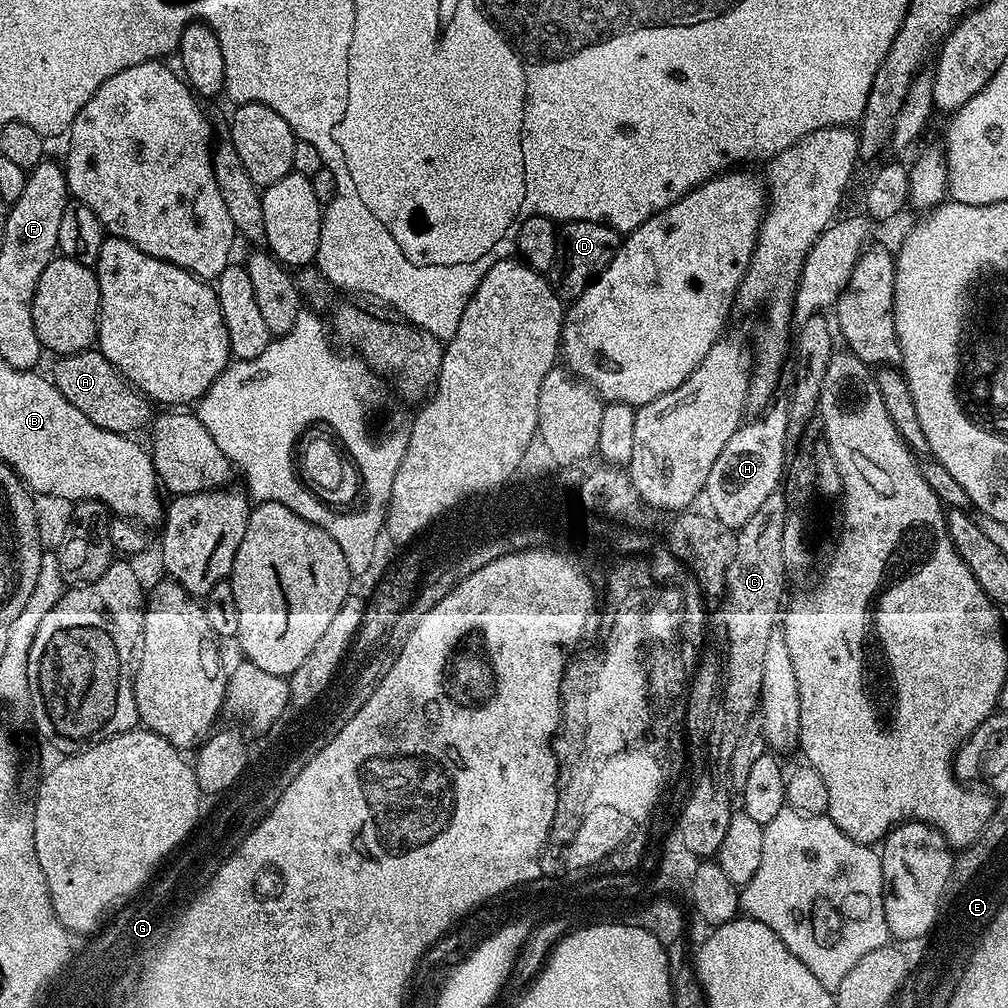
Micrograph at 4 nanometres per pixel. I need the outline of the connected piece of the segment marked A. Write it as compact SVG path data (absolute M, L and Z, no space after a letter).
M99 350L75 352L72 356L57 359L55 362L54 383L57 390L62 398L66 398L66 402L70 402L70 406L82 410L82 414L86 414L86 418L90 418L94 426L125 434L136 434L139 428L149 427L154 411L152 412L153 405L148 397L132 387L130 381Z

